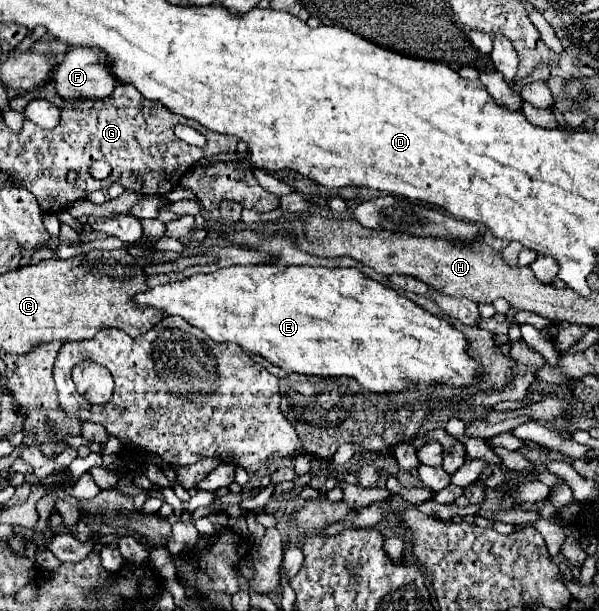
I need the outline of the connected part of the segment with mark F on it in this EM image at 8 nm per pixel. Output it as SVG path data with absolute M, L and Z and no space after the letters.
M69 48L61 62L53 66L49 84L53 84L65 100L95 100L109 96L117 82L105 72L105 64L97 64L97 52L89 52L89 48Z

